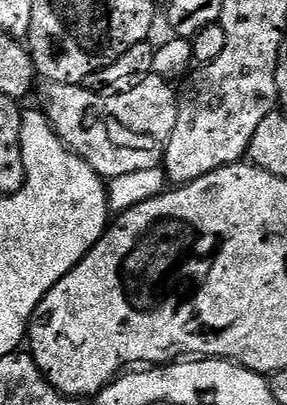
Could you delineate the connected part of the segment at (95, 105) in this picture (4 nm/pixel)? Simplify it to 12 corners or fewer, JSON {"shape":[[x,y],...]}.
{"shape":[[45,83],[43,119],[100,177],[163,165],[177,89]]}

